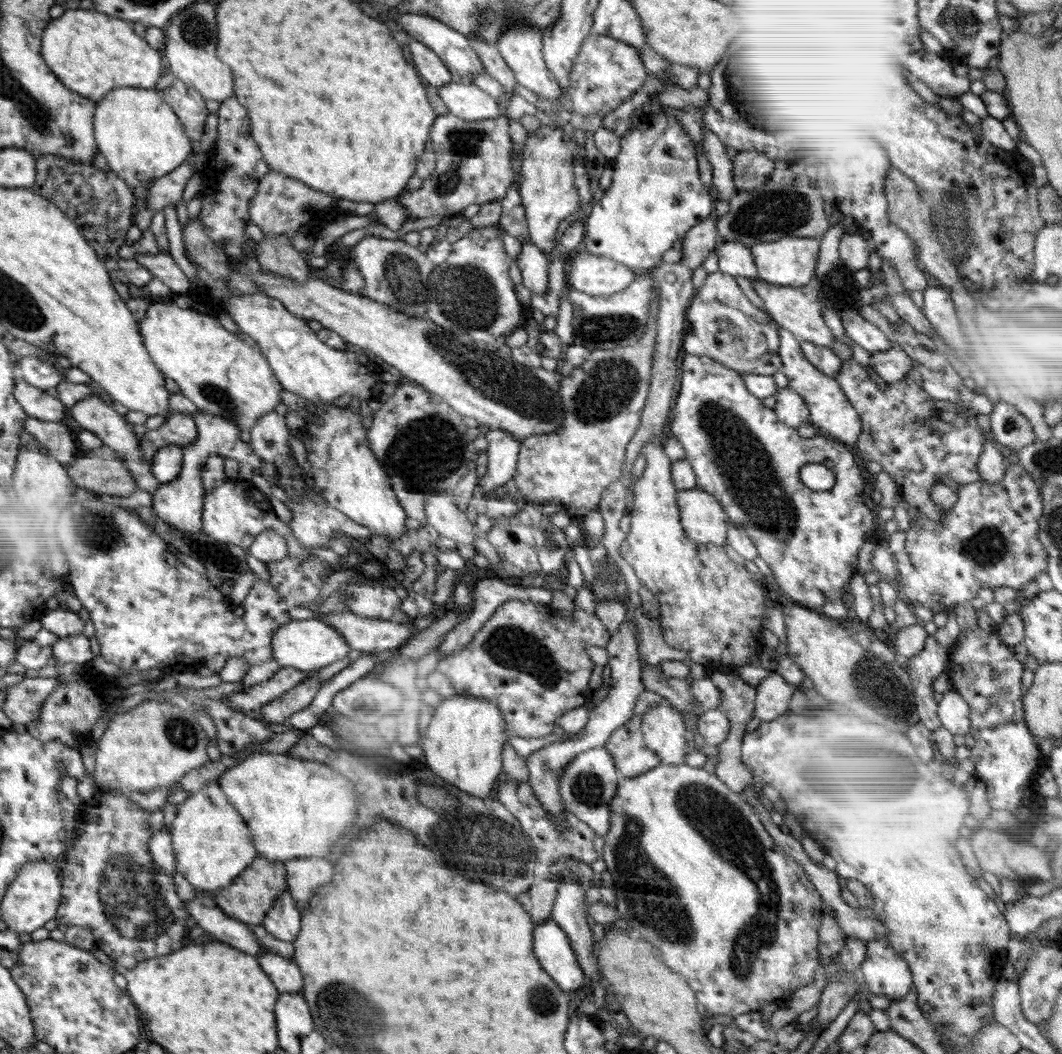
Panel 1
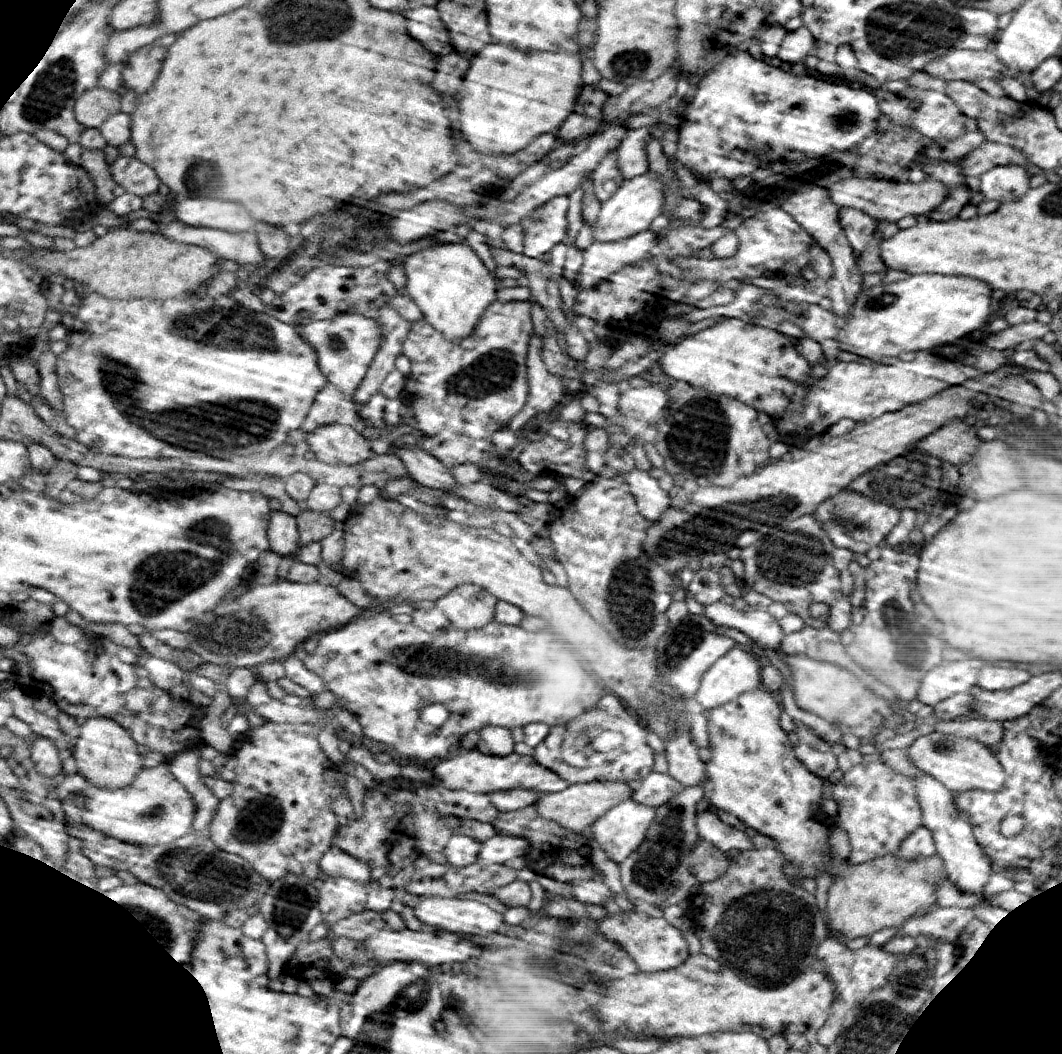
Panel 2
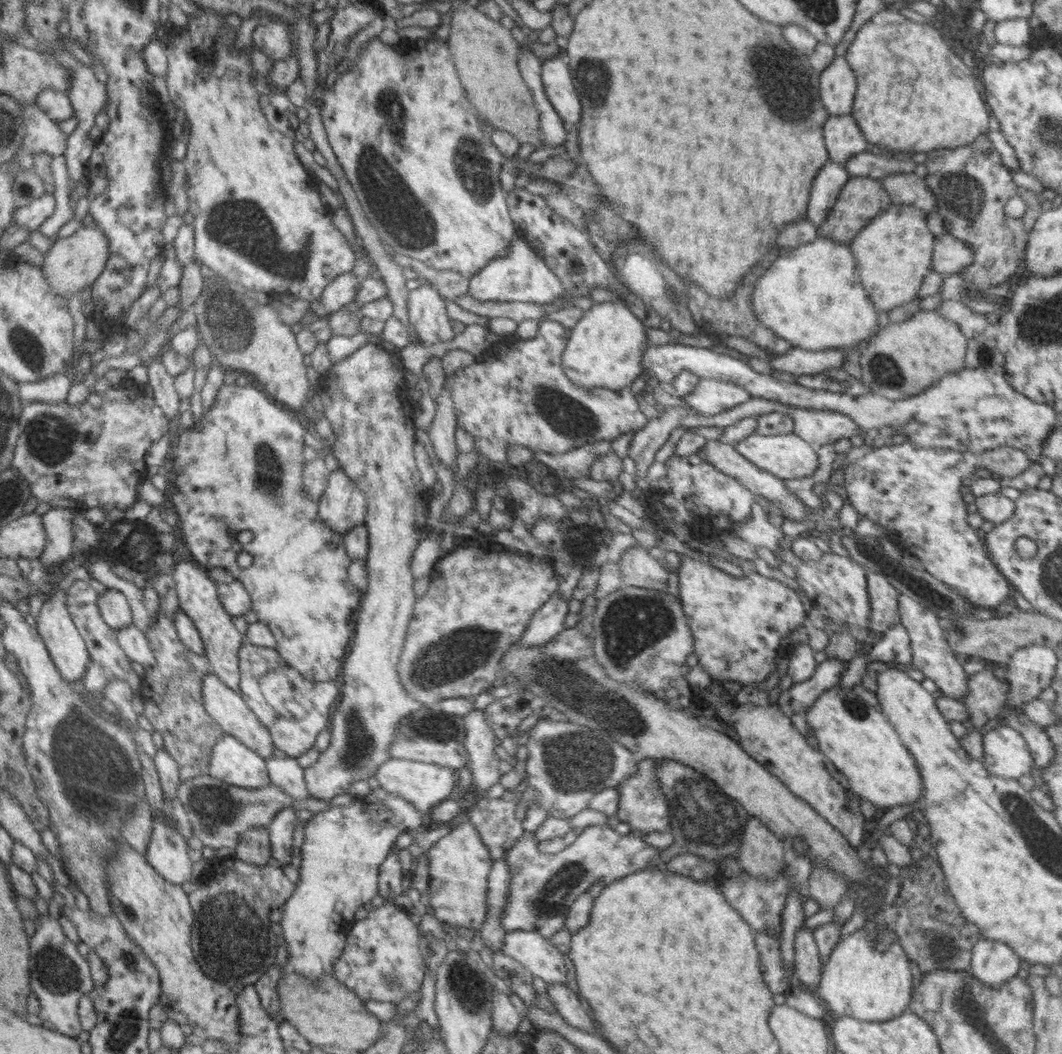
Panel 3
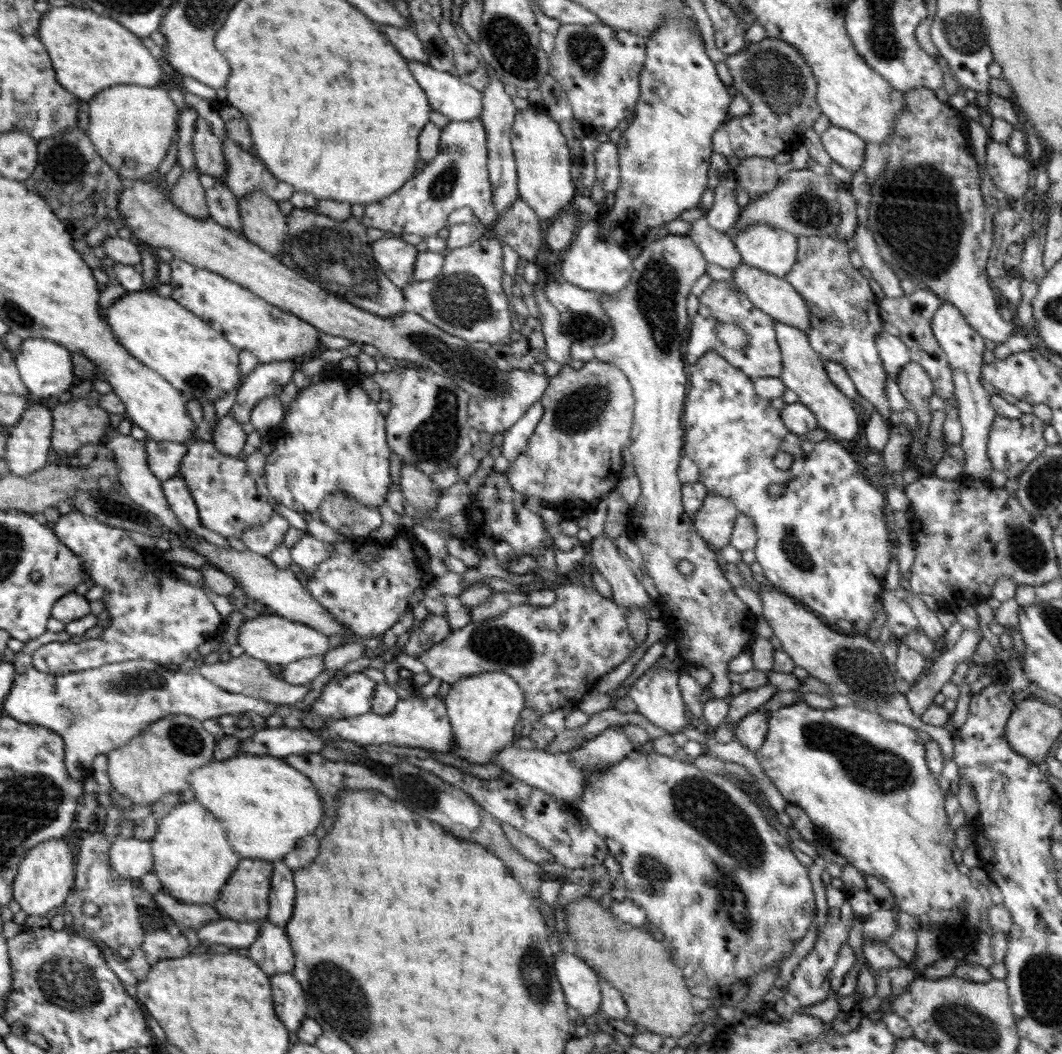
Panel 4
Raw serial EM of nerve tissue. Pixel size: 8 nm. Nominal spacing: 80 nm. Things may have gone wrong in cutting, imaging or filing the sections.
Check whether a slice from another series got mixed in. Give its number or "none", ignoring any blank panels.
none

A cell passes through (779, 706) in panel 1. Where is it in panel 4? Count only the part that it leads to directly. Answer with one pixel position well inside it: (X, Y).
(752, 731)

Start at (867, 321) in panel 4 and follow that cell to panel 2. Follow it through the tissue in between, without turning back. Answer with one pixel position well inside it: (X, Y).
(555, 852)

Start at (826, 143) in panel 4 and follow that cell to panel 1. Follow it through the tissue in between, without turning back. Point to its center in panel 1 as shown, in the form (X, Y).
(857, 164)

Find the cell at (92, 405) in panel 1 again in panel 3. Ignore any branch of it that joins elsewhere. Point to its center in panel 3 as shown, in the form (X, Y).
(930, 653)

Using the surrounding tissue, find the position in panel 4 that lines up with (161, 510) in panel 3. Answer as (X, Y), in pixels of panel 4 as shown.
(886, 488)

